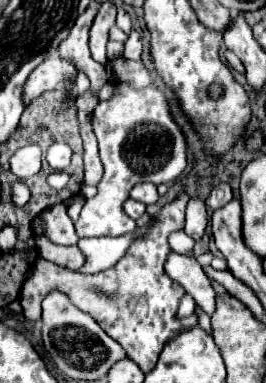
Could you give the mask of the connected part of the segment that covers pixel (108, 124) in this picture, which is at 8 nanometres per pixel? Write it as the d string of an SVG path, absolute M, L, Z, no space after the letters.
M117 86L119 94L113 96L109 102L99 102L97 108L93 110L93 132L99 140L99 156L105 168L105 174L97 186L97 196L87 200L87 204L81 210L79 220L75 222L75 230L79 234L79 238L85 236L123 236L125 232L133 232L133 228L137 228L137 224L125 216L123 212L123 204L129 198L129 192L133 188L133 184L141 184L141 182L153 182L153 184L167 184L173 182L181 176L181 172L187 166L187 154L185 154L185 138L179 130L179 126L171 120L169 116L169 108L167 108L167 100L163 96L161 90L149 86L143 90L131 90L129 86Z

